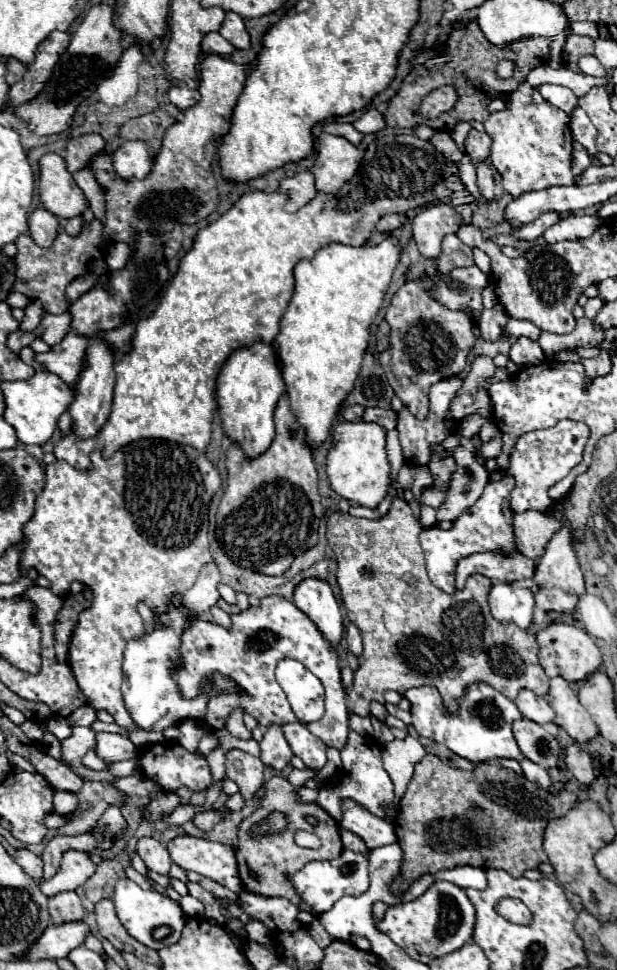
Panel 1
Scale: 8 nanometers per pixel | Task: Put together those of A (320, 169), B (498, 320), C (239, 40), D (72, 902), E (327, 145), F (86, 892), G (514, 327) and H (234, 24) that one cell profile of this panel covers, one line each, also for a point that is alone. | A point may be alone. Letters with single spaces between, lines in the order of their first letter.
A E
B
C H
D
F
G

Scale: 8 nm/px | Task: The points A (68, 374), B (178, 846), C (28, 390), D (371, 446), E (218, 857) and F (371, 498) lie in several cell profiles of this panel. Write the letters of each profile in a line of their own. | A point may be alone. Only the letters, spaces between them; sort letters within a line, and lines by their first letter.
A
B E
C
D F

